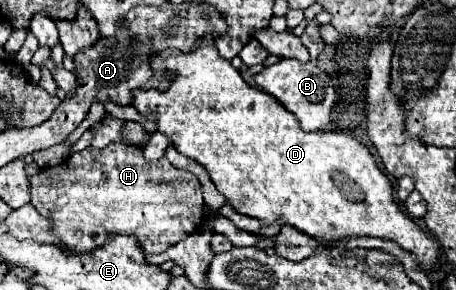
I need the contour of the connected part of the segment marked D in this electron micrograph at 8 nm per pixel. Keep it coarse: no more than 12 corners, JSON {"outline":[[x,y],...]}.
{"outline":[[211,38],[135,110],[237,212],[317,240],[439,244],[345,132],[303,132]]}

